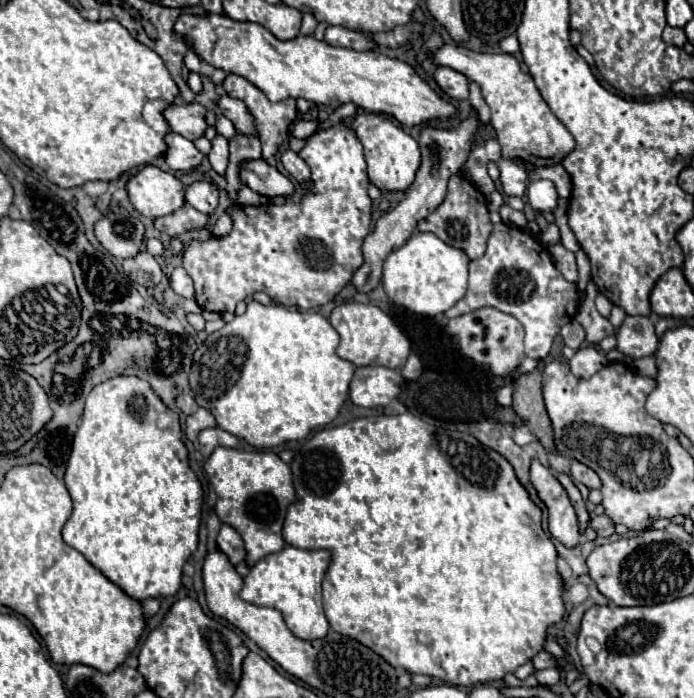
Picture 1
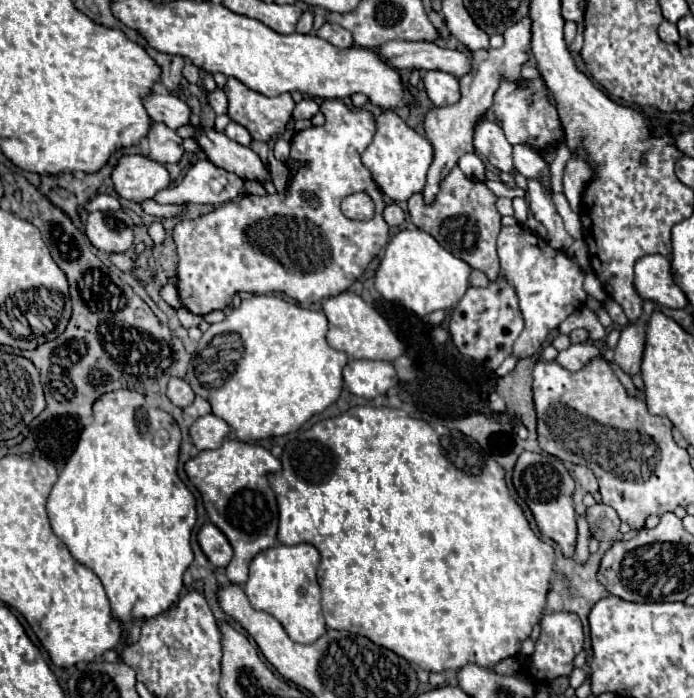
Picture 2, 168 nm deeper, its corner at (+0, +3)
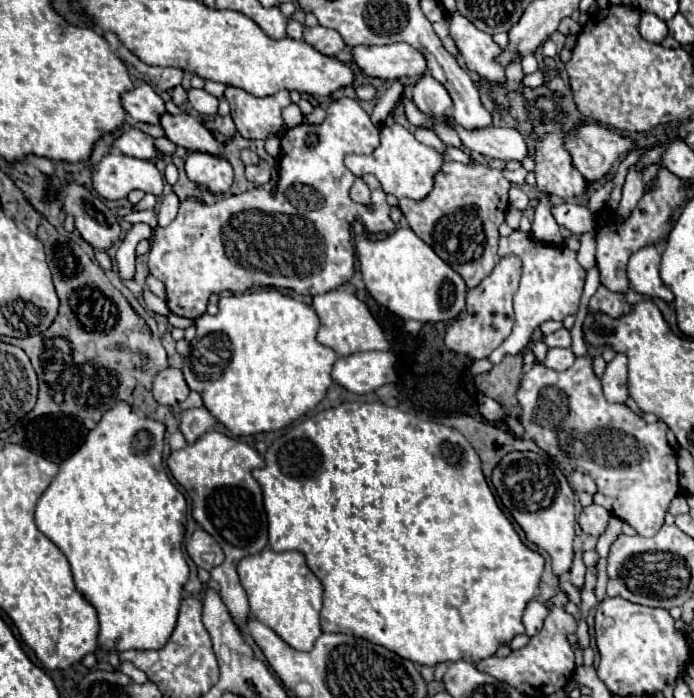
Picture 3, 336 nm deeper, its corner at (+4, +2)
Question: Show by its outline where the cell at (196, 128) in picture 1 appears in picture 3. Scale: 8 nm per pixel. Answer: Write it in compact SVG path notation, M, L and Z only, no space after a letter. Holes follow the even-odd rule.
M137 83L133 91L123 93L121 97L125 111L139 123L159 125L161 115L165 113L165 101L155 93L155 89L147 83Z

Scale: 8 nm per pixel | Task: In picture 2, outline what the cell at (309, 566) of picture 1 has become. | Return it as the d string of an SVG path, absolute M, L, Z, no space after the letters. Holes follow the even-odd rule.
M277 544L269 550L259 552L249 564L249 580L245 584L245 594L255 610L267 612L281 622L285 632L293 642L313 644L319 636L327 632L323 612L321 612L321 592L317 584L319 552L311 544L283 546Z

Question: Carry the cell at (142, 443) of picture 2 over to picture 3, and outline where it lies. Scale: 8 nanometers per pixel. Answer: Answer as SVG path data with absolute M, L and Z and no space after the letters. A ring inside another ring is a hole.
M119 401L109 409L85 443L61 463L57 477L41 495L35 523L69 559L77 589L97 609L99 645L117 649L159 649L175 629L181 589L189 577L183 555L187 501L163 469L165 425Z

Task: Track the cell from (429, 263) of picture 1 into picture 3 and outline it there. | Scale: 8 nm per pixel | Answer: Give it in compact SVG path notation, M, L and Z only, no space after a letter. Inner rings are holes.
M397 229L385 239L373 241L367 235L355 241L367 291L377 303L399 315L401 319L417 319L423 323L439 323L457 317L465 309L467 285L423 239L411 229Z

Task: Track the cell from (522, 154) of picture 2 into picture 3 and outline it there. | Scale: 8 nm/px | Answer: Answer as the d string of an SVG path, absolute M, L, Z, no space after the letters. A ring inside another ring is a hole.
M445 115L445 119L451 121L463 145L471 151L477 151L485 157L503 159L503 161L519 161L519 163L523 163L529 157L525 137L517 127L489 127L489 129L479 129L477 133L469 133L461 129L449 115Z

